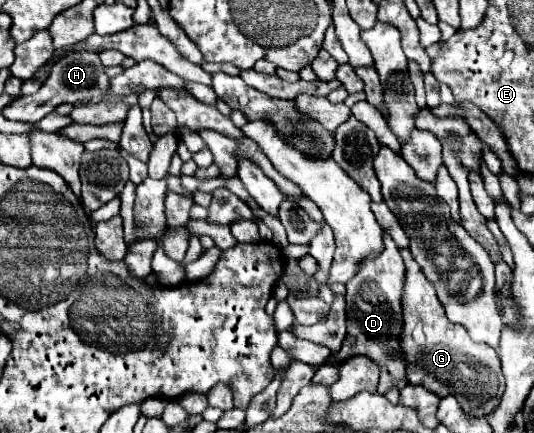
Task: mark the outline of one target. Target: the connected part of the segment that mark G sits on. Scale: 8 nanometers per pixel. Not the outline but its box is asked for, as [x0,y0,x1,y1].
[401,249,505,417]

